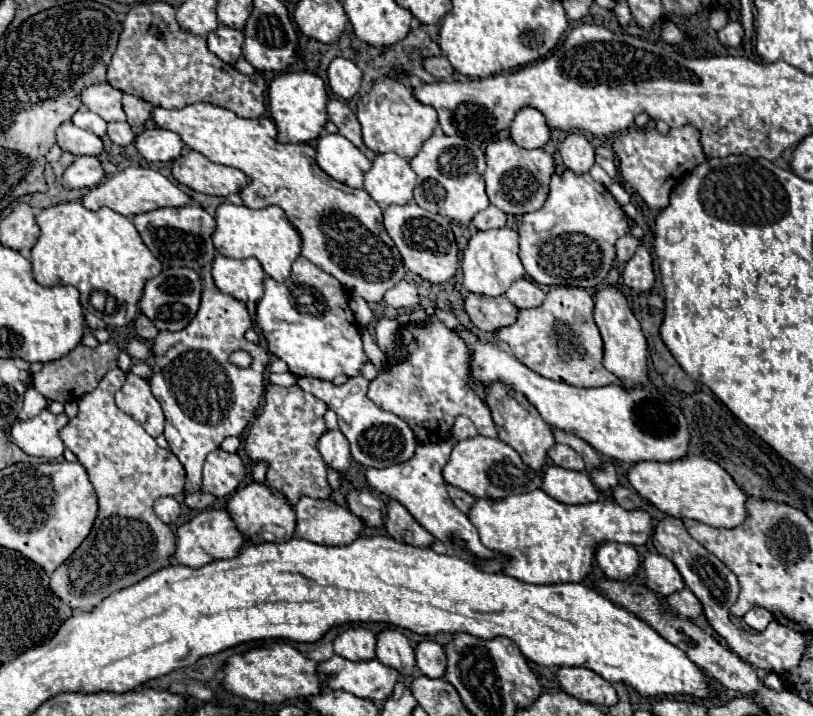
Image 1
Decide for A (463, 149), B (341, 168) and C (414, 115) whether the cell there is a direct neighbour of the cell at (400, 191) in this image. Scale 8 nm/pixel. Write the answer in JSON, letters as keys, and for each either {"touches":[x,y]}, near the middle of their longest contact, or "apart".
{"A":{"touches":[415,178]},"B":{"touches":[366,173]},"C":{"touches":[395,154]}}

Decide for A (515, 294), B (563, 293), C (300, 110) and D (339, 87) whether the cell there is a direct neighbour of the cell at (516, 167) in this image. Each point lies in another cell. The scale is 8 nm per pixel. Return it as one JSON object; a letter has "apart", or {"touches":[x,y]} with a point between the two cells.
{"A":"apart","B":"apart","C":"apart","D":"apart"}

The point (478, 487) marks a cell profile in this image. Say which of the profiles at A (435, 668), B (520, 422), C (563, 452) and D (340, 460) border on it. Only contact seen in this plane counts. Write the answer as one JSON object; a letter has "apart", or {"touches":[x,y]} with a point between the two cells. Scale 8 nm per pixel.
{"A":"apart","B":{"touches":[518,455]},"C":"apart","D":"apart"}

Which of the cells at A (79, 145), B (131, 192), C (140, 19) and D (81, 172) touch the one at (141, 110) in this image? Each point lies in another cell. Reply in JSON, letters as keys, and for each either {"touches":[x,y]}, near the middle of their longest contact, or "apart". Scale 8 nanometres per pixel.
{"A":"apart","B":"apart","C":{"touches":[140,97]},"D":"apart"}

